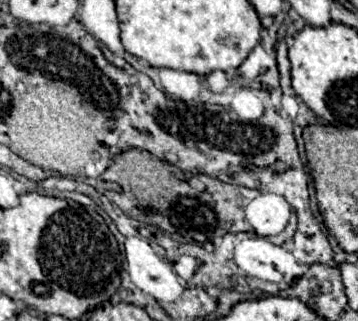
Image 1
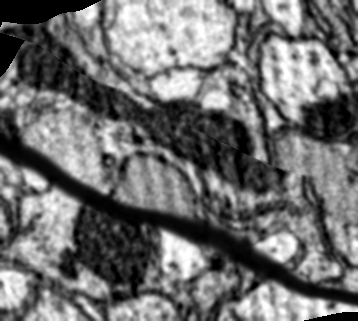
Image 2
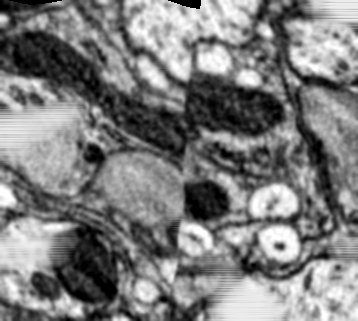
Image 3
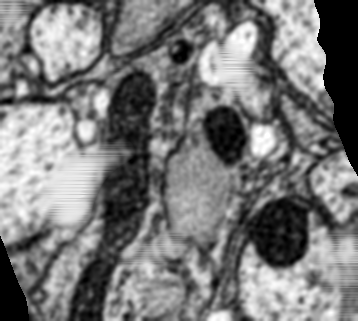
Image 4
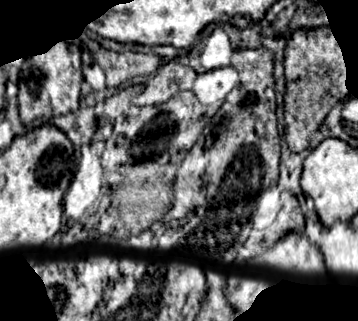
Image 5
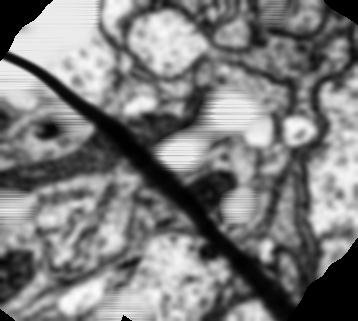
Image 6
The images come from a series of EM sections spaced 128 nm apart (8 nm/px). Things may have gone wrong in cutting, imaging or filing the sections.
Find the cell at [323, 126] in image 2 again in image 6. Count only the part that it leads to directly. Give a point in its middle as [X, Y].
[169, 45]

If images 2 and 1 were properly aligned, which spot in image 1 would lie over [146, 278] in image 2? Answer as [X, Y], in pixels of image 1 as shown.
[120, 284]

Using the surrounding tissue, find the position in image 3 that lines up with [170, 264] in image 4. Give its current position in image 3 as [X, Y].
[78, 152]

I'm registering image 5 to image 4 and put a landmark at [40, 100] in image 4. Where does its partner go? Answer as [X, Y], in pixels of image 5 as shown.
[321, 263]

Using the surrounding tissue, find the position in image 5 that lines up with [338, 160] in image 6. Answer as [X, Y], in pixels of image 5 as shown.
[184, 18]

